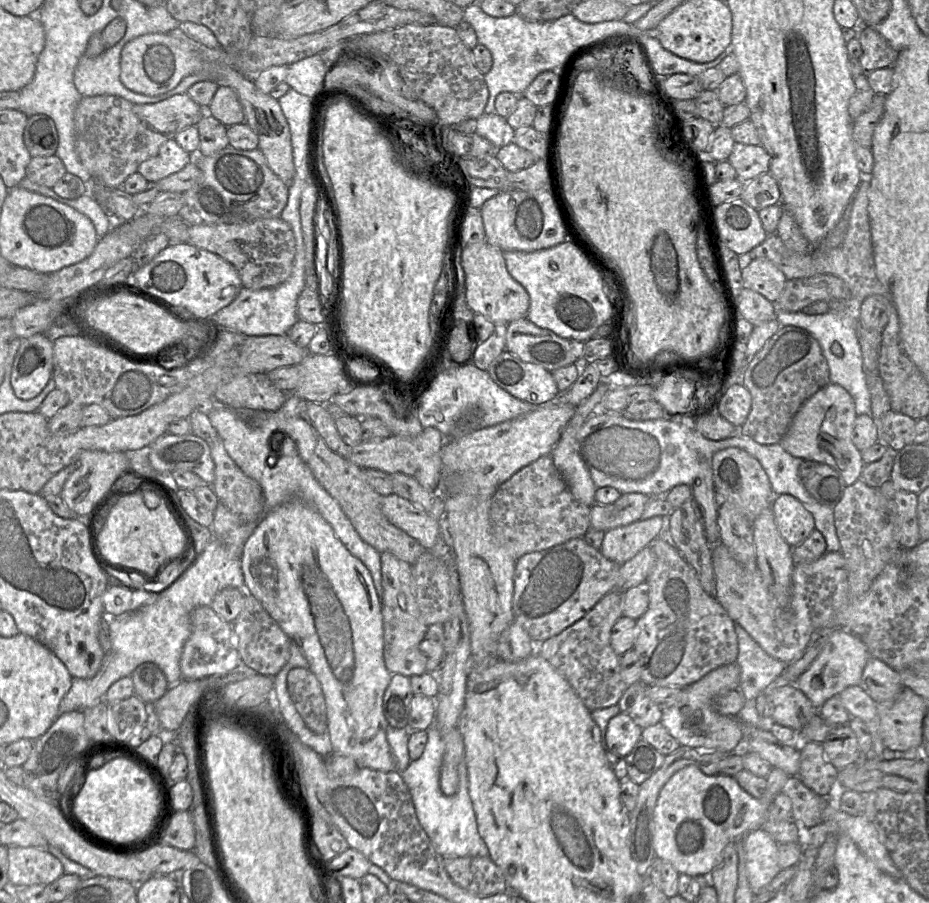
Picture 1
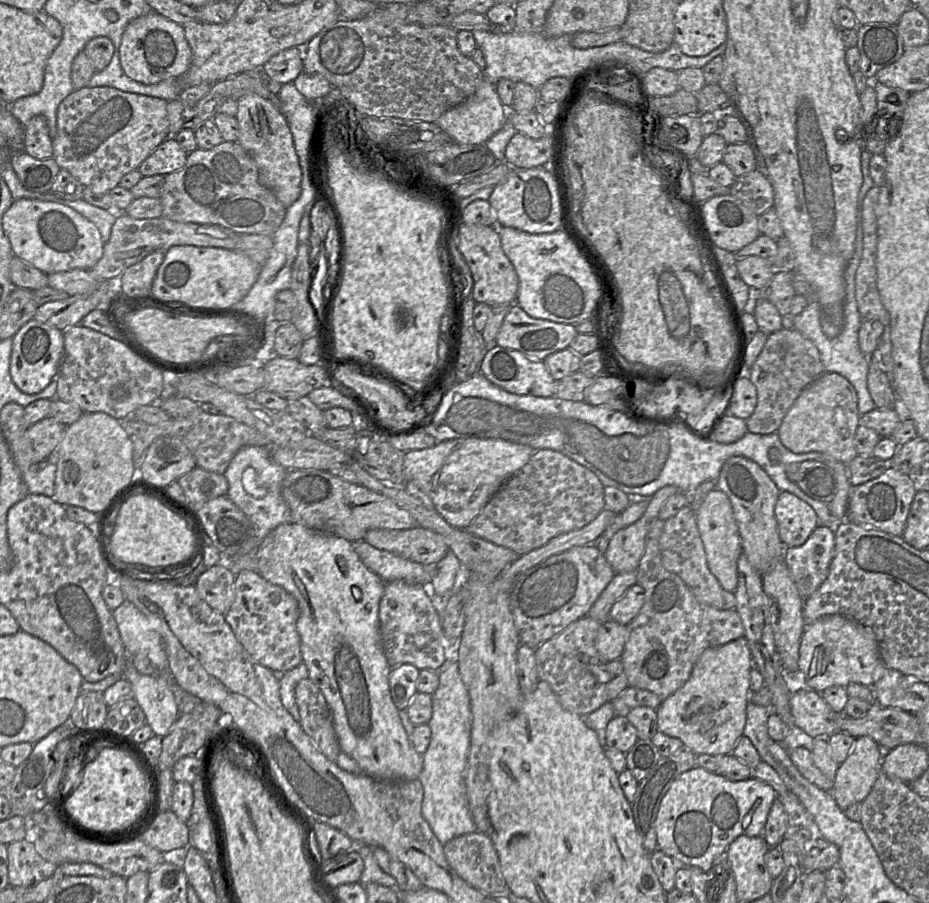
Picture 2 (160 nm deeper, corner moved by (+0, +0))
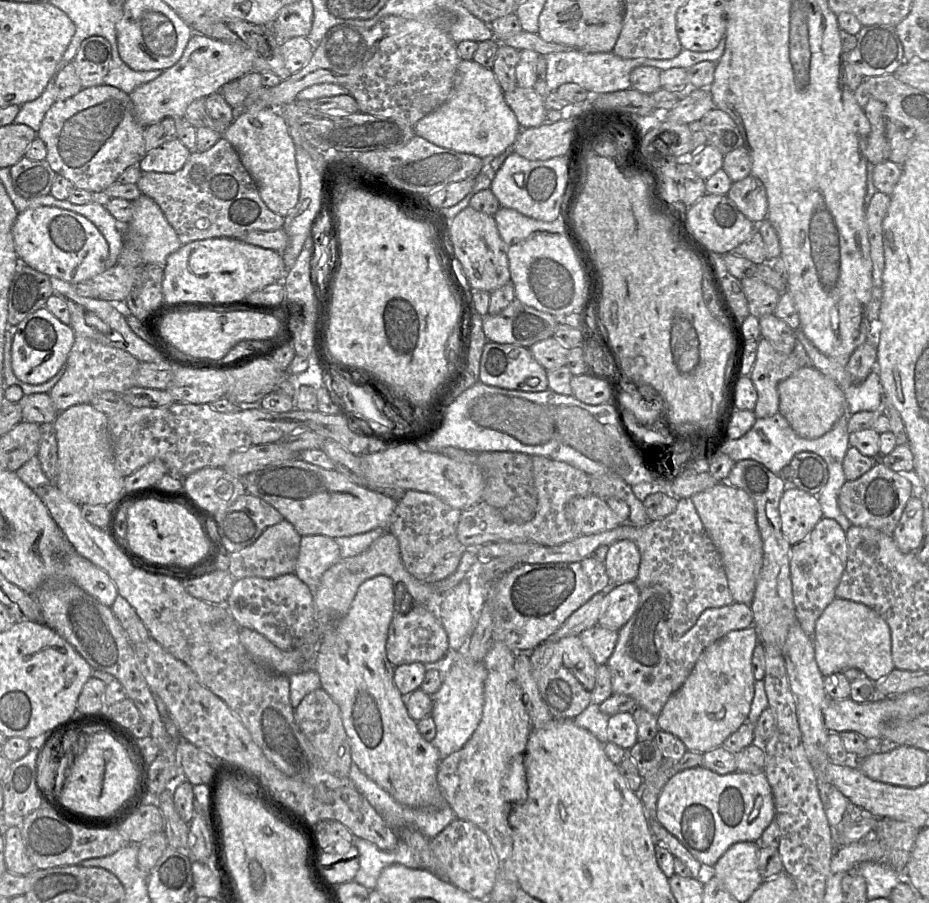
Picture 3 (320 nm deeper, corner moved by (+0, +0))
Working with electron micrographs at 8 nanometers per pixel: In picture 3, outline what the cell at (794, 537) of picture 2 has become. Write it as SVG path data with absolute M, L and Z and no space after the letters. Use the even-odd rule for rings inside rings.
M798 488L784 491L779 515L781 532L791 546L806 538L823 517L818 499Z

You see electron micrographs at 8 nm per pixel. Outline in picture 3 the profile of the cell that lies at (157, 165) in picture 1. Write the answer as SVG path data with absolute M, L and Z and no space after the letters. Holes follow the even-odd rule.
M175 138L147 152L137 166L141 172L175 173L182 169L190 153L191 150Z

